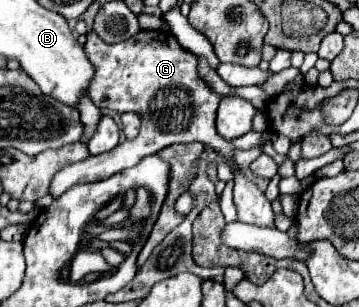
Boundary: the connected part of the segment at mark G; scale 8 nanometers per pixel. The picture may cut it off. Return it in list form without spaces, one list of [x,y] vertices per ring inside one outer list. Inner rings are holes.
[[[97,33],[87,35],[85,53],[89,61],[95,67],[95,79],[89,87],[89,97],[99,109],[115,109],[119,113],[133,111],[141,117],[141,131],[139,137],[133,141],[119,143],[111,153],[91,155],[85,161],[73,163],[59,171],[51,181],[49,195],[57,199],[63,195],[69,187],[79,183],[95,183],[103,181],[123,169],[129,169],[137,165],[143,157],[155,155],[161,149],[175,145],[175,143],[193,143],[199,141],[207,147],[211,147],[223,161],[227,161],[233,169],[233,181],[235,191],[233,199],[237,205],[237,215],[241,223],[261,225],[261,227],[273,227],[273,209],[267,201],[265,193],[249,181],[243,171],[235,165],[233,155],[235,147],[231,141],[223,139],[215,129],[215,111],[219,107],[221,97],[213,93],[197,75],[197,63],[195,55],[185,51],[177,39],[171,33],[153,33],[149,41],[139,41],[139,35],[133,35],[127,41],[121,43],[105,43],[99,39]]]

